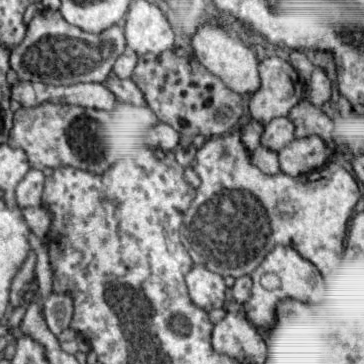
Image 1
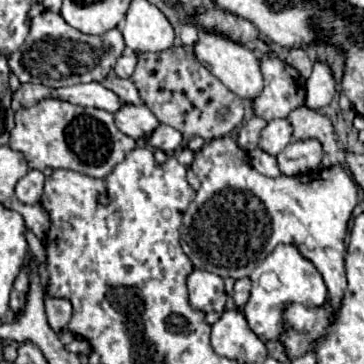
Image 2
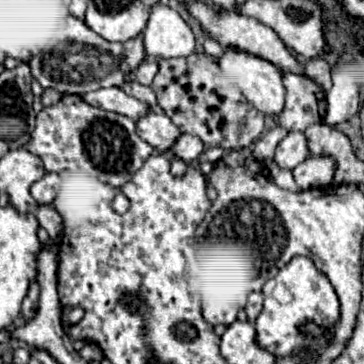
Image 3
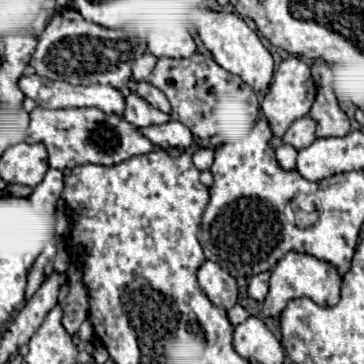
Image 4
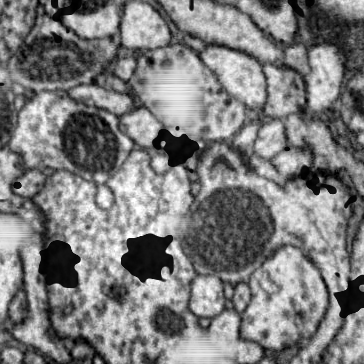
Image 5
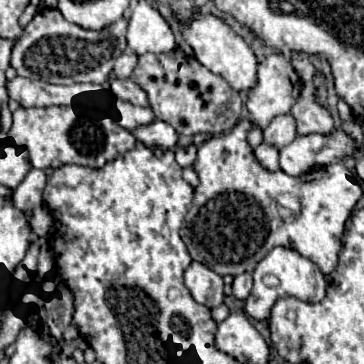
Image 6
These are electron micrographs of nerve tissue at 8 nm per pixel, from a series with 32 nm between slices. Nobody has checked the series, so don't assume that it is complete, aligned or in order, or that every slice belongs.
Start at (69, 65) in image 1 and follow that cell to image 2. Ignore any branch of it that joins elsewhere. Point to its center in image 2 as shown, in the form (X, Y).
(55, 55)

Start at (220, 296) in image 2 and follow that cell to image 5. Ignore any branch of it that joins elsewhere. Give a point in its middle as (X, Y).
(207, 293)

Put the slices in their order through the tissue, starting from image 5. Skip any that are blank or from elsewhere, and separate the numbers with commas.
5, 3, 2, 1, 6, 4

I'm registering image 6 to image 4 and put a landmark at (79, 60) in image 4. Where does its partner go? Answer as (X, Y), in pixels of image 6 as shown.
(61, 59)

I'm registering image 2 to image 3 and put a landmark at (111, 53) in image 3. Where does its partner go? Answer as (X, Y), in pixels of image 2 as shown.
(89, 48)

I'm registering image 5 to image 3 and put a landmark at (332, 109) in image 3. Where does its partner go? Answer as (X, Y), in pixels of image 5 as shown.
(312, 96)

